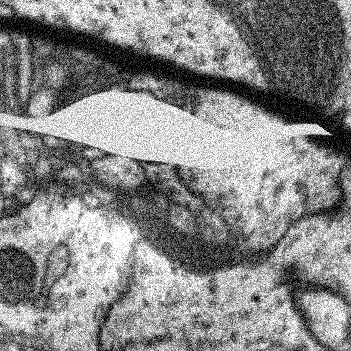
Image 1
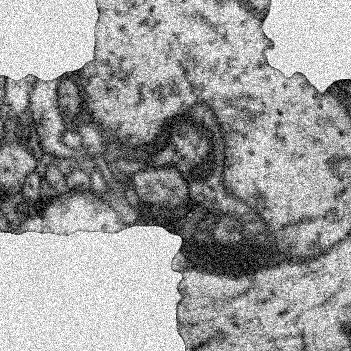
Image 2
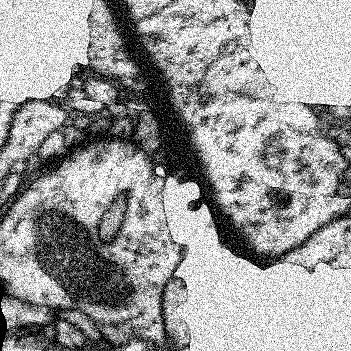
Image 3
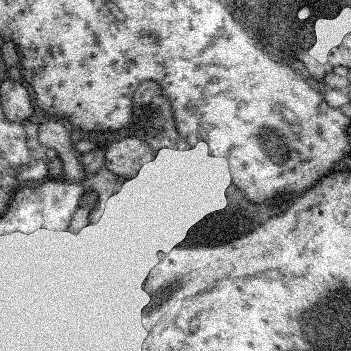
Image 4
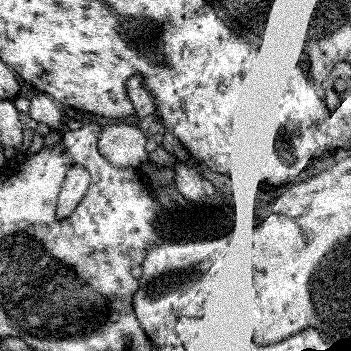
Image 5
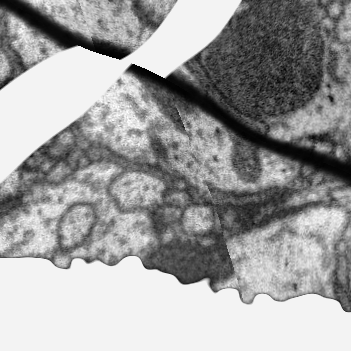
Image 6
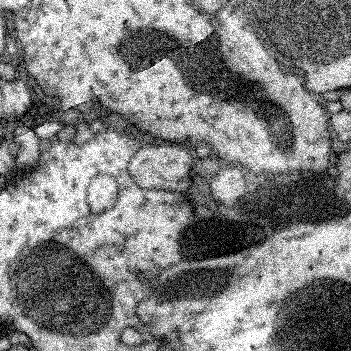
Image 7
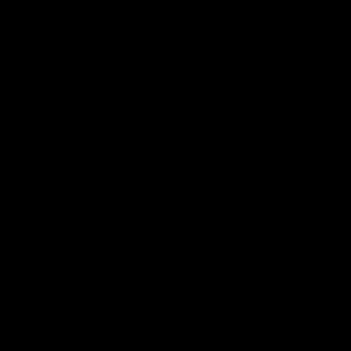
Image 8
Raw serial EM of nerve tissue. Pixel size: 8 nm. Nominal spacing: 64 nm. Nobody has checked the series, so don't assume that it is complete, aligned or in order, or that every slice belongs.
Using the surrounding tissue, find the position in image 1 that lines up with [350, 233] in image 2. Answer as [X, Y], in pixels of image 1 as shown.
[313, 200]

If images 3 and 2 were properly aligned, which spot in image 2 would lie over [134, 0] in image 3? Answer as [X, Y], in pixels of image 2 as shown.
[181, 7]

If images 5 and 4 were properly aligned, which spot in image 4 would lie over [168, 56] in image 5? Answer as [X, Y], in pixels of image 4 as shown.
[180, 66]

